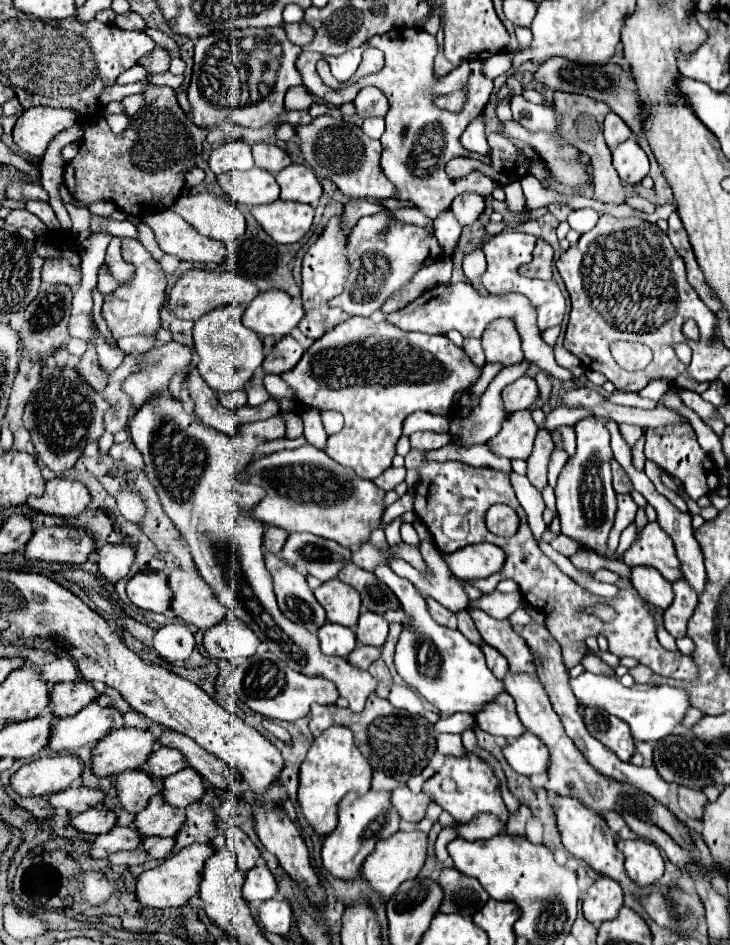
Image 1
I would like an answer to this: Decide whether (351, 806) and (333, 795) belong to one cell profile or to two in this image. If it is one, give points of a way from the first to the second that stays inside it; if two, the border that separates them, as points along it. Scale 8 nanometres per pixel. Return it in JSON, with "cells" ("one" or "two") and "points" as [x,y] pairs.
{"cells":"two","points":[[324,837],[333,832],[337,827],[338,807],[343,798],[352,791],[363,795],[368,792],[368,789],[371,789]]}

